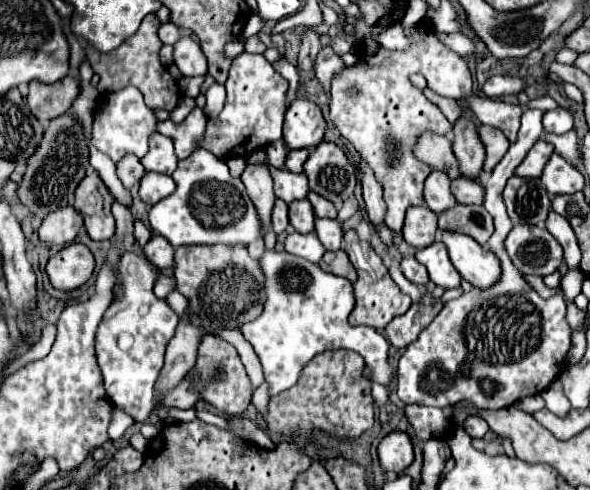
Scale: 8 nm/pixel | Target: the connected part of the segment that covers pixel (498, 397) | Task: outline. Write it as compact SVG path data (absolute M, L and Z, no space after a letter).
M526 109L518 131L518 141L494 167L486 179L484 207L494 217L496 231L488 239L502 263L502 279L490 289L472 289L462 297L448 301L438 317L406 347L398 363L397 395L405 404L448 407L458 401L472 401L480 409L510 407L522 397L542 393L564 371L570 353L570 325L566 321L566 303L560 295L542 299L530 283L516 271L504 251L504 239L512 229L502 201L502 189L522 163L530 147L542 135L540 109Z

